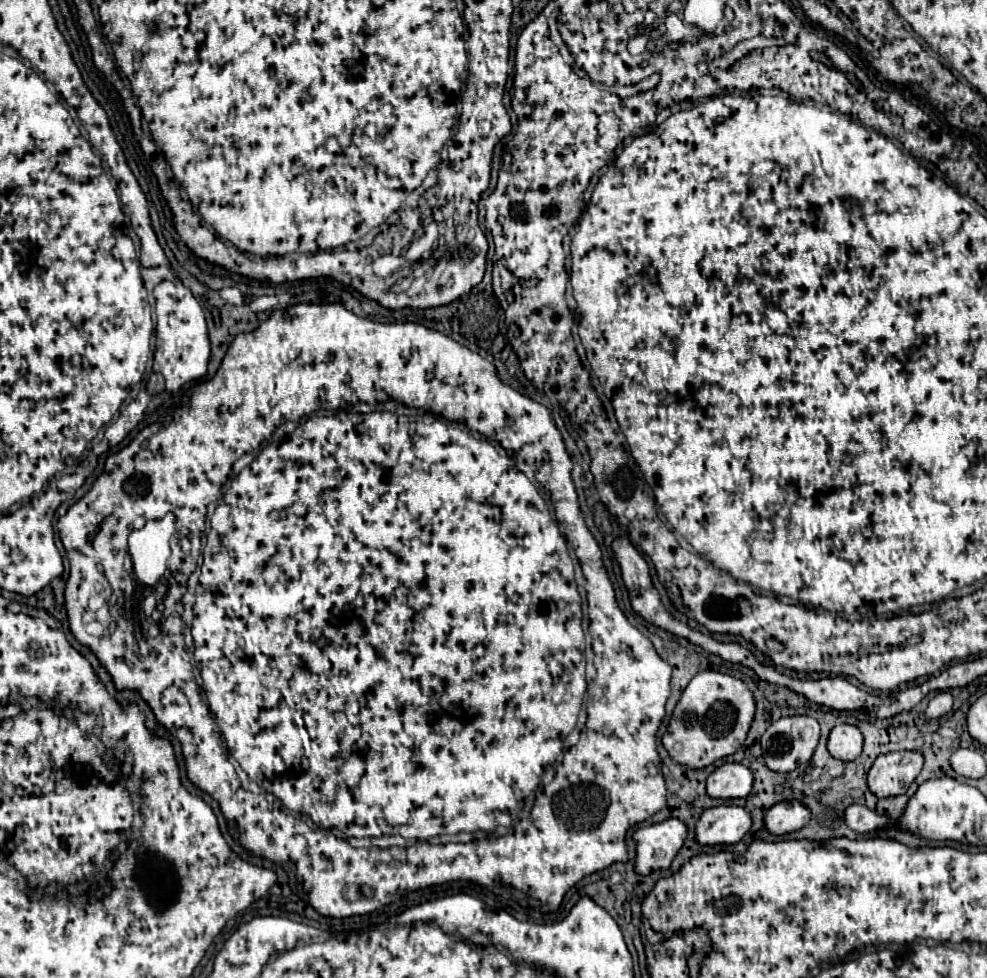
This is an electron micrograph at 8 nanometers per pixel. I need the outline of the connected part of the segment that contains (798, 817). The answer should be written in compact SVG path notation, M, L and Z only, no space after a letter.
M785 800L775 804L765 814L765 826L773 834L789 834L801 830L811 820L811 812L799 800Z

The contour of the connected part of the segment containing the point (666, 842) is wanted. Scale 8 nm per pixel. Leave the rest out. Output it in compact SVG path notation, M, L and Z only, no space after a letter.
M669 818L665 822L639 828L633 838L637 842L635 870L639 874L649 874L671 866L687 838L687 826L677 818Z

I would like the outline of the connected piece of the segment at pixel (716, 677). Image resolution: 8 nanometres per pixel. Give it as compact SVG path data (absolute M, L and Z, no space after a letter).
M705 670L699 672L683 690L683 696L669 720L669 728L663 734L663 746L677 764L703 768L715 760L735 754L743 746L753 724L753 716L755 698L743 680L715 670Z

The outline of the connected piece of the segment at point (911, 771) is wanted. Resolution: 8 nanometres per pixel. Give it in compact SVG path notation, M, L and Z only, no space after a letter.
M915 750L881 754L869 770L869 788L879 798L905 794L923 768L923 756Z

